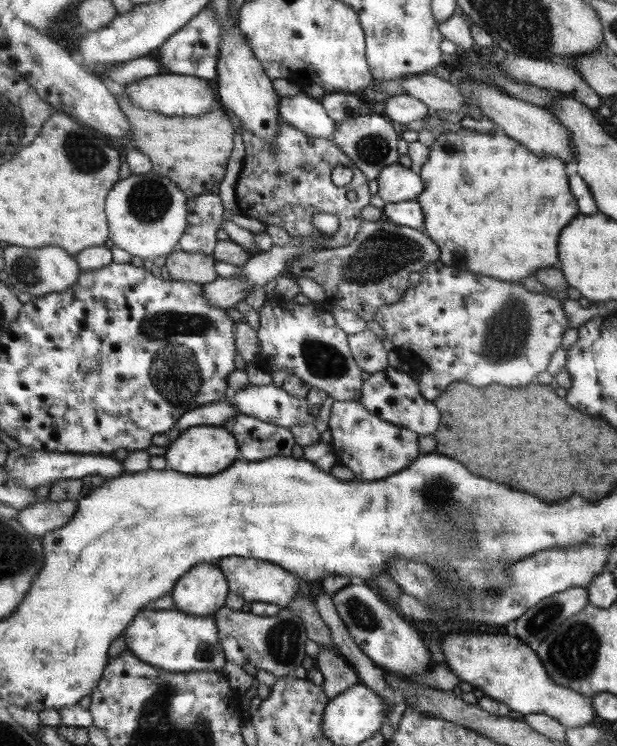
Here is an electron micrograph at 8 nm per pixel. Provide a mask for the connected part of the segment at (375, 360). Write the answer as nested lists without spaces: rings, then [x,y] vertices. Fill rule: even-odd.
[[[370,329],[350,335],[350,350],[358,366],[370,374],[388,369],[388,351],[384,349],[380,337]]]

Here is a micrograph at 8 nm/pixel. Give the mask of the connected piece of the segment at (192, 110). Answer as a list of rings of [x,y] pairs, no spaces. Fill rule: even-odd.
[[[163,72],[141,78],[125,85],[126,96],[134,102],[134,106],[150,112],[158,111],[166,116],[198,116],[212,111],[218,103],[210,81],[194,76]]]

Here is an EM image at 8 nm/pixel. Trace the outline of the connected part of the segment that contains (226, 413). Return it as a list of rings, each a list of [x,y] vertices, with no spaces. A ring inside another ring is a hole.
[[[222,399],[221,401],[213,401],[209,405],[202,405],[198,409],[186,412],[176,422],[177,427],[183,432],[193,426],[217,426],[222,427],[222,424],[230,418],[234,418],[238,414],[236,407]]]

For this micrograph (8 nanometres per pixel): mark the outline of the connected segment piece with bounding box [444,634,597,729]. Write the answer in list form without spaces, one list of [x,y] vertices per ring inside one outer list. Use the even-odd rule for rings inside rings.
[[[450,634],[444,638],[444,656],[448,667],[461,679],[475,689],[480,689],[486,696],[504,704],[510,711],[519,712],[522,715],[544,714],[556,719],[566,729],[582,728],[590,724],[596,717],[592,701],[585,698],[582,693],[555,683],[547,668],[543,666],[537,652],[530,650],[526,643],[516,636],[504,636],[504,634]]]

